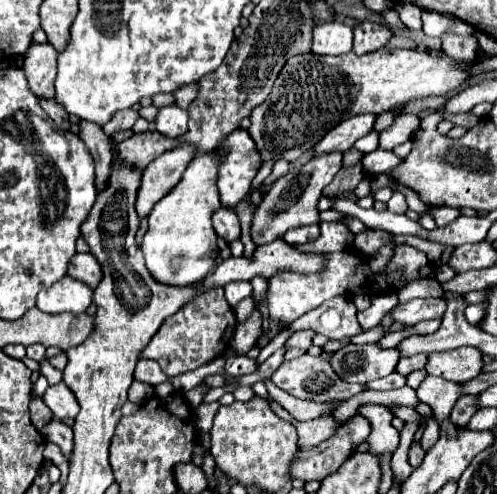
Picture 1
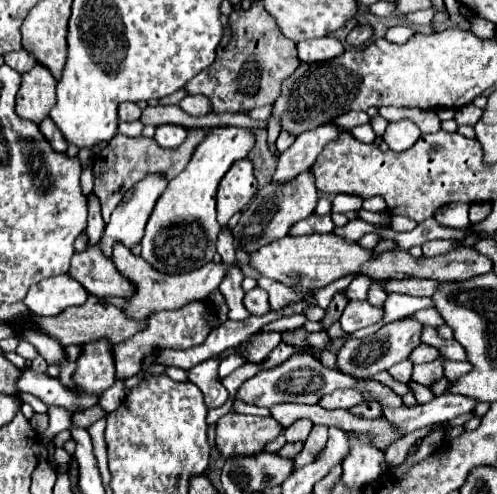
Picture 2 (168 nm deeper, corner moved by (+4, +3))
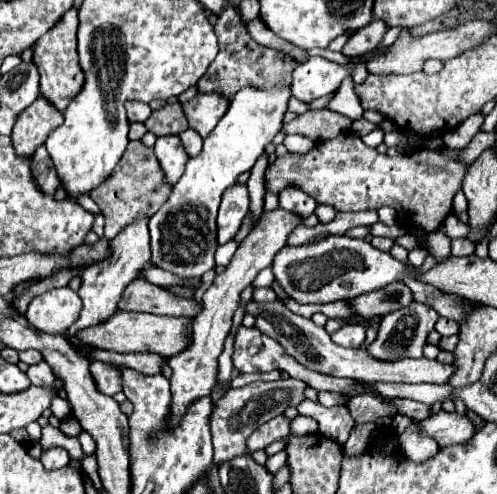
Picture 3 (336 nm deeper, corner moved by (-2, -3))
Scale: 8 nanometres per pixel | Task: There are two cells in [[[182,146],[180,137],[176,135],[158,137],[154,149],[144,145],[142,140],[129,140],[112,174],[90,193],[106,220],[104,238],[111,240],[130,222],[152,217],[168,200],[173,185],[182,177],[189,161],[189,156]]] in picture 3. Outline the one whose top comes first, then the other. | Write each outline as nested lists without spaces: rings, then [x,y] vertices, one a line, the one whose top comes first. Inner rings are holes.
[[[176,135],[160,136],[155,143],[156,158],[164,173],[164,179],[170,186],[176,185],[189,161],[182,146],[180,137]]]
[[[129,140],[121,159],[112,174],[90,193],[94,203],[100,207],[106,224],[104,238],[111,240],[125,225],[139,218],[149,218],[168,200],[173,186],[166,183],[155,150],[142,140]]]

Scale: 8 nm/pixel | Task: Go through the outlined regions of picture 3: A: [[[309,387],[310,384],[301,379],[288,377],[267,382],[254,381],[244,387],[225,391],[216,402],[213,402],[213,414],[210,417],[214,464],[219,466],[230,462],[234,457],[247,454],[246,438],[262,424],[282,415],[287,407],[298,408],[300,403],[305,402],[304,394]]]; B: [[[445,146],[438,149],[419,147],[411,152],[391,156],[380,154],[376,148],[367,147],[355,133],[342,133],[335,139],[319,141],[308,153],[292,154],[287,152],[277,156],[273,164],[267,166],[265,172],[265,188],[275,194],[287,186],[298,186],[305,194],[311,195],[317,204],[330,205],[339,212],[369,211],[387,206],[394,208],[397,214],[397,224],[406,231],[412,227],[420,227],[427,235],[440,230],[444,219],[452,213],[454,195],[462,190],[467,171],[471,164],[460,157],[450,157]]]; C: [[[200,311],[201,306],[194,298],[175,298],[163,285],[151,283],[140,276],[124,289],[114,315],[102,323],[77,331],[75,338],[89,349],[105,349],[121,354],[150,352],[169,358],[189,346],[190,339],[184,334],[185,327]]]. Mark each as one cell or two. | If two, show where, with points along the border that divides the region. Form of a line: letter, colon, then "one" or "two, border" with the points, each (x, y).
A: one
B: one
C: two, border (117, 310), (143, 311), (190, 318)

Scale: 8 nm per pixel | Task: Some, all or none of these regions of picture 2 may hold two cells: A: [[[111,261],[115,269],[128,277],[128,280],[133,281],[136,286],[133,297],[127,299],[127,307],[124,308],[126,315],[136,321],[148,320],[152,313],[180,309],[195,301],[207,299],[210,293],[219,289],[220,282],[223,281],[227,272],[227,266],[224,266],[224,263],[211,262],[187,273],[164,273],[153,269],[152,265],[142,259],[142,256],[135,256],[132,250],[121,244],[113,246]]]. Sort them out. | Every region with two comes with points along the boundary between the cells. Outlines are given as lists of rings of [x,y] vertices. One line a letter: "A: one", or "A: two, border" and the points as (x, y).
A: one

